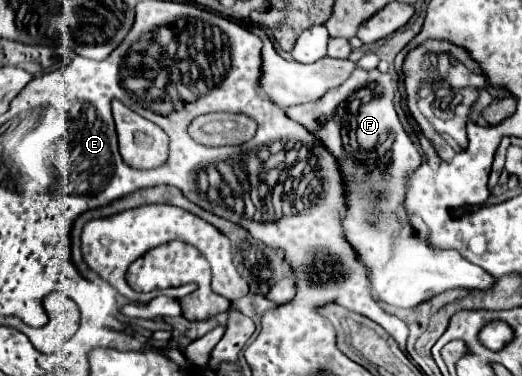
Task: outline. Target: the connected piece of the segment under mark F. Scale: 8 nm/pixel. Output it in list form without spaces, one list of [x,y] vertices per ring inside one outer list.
[[[355,70],[341,86],[325,92],[321,98],[289,106],[285,112],[335,156],[347,202],[341,222],[343,236],[365,266],[369,282],[381,300],[399,308],[413,308],[445,290],[491,288],[493,278],[487,272],[465,260],[457,250],[433,248],[433,244],[421,240],[407,218],[407,176],[421,166],[421,154],[405,134],[393,108],[397,88],[397,74]]]

